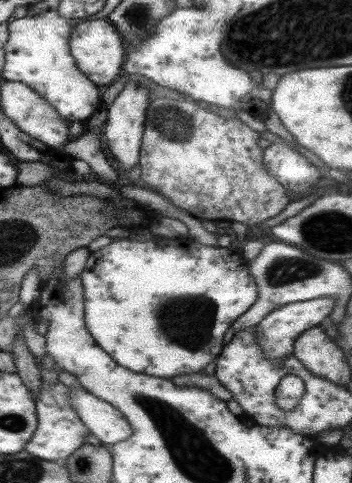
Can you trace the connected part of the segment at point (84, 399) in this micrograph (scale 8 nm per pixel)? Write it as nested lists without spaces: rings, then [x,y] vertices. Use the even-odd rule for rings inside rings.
[[[73,386],[70,401],[81,417],[105,446],[123,444],[131,438],[133,429],[125,415],[112,404],[105,402],[85,391],[81,386]]]

